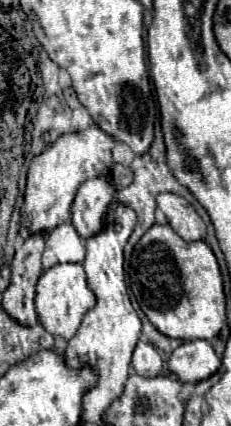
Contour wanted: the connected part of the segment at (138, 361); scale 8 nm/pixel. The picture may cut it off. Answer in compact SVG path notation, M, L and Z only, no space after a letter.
M137 342L133 352L133 368L139 376L159 376L163 368L161 354L149 342Z

